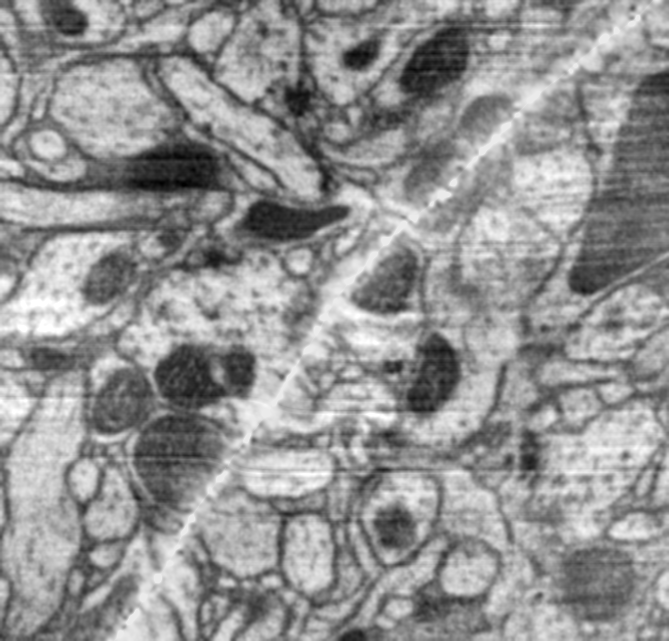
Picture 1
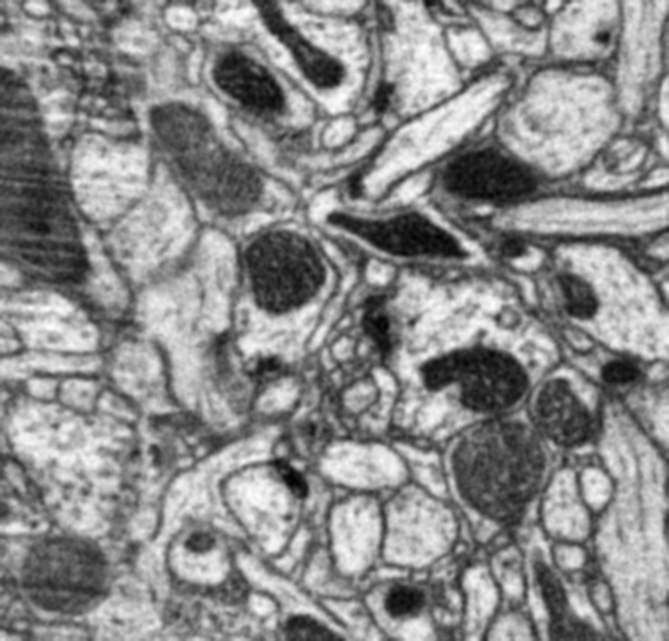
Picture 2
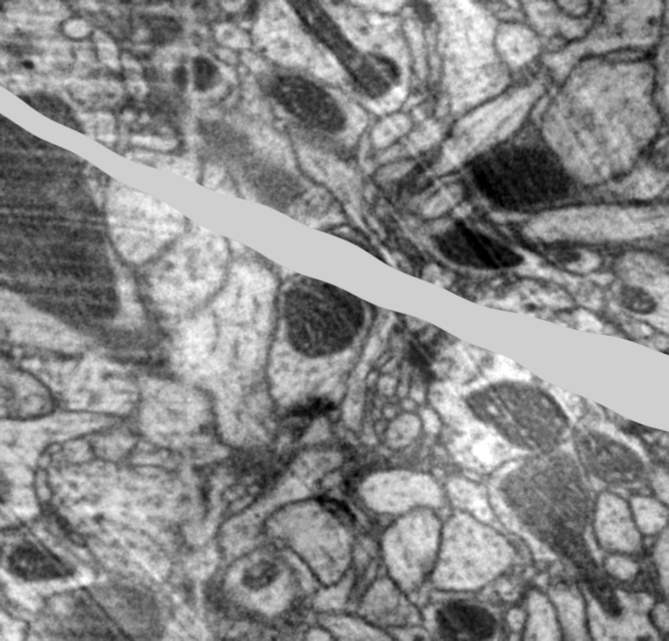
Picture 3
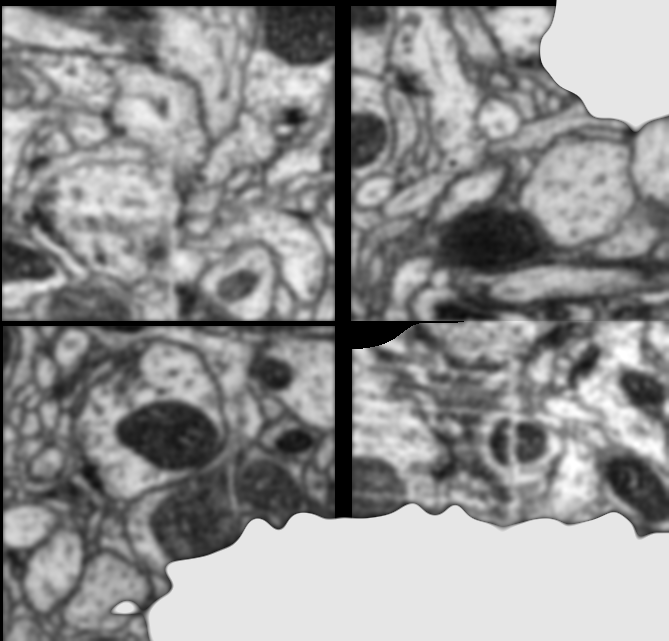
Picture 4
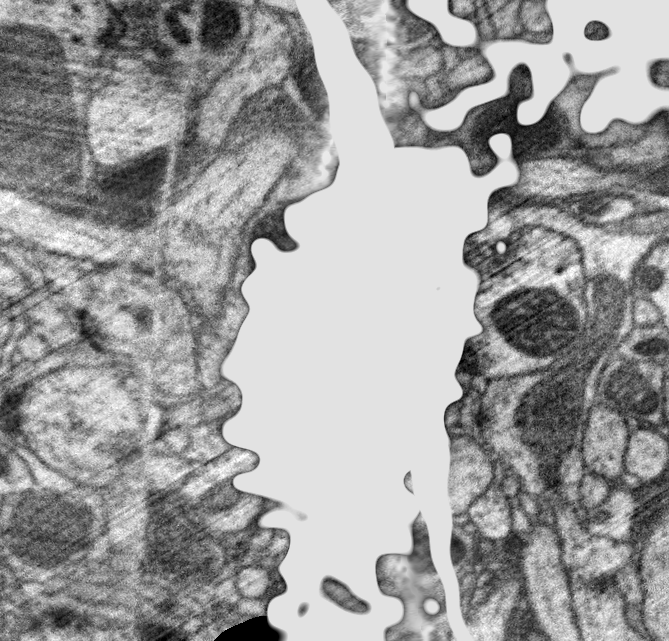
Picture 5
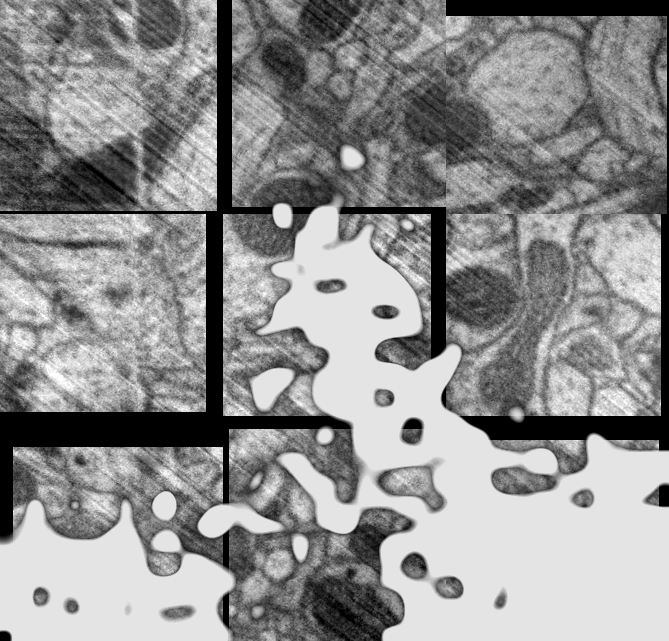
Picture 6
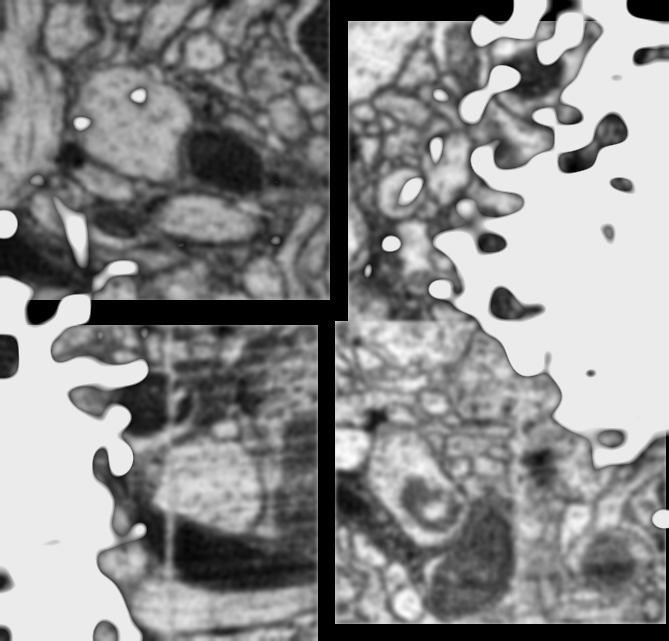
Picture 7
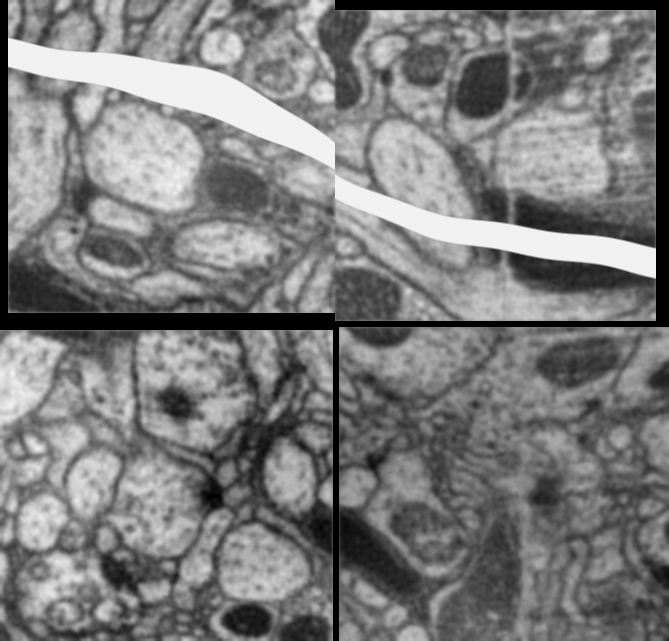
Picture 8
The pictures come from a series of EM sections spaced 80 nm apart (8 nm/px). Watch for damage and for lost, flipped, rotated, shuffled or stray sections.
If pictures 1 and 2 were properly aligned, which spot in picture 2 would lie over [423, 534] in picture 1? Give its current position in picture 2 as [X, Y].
[238, 526]

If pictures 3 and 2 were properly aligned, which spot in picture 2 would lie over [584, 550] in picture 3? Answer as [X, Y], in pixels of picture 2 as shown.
[531, 530]

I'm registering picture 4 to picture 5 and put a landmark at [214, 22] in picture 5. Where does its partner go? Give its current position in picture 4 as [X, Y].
[529, 446]

